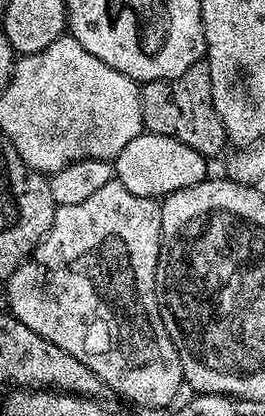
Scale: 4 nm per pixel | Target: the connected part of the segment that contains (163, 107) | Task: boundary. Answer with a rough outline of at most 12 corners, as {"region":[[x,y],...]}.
{"region":[[207,61],[143,83],[145,131],[209,160],[229,145]]}

